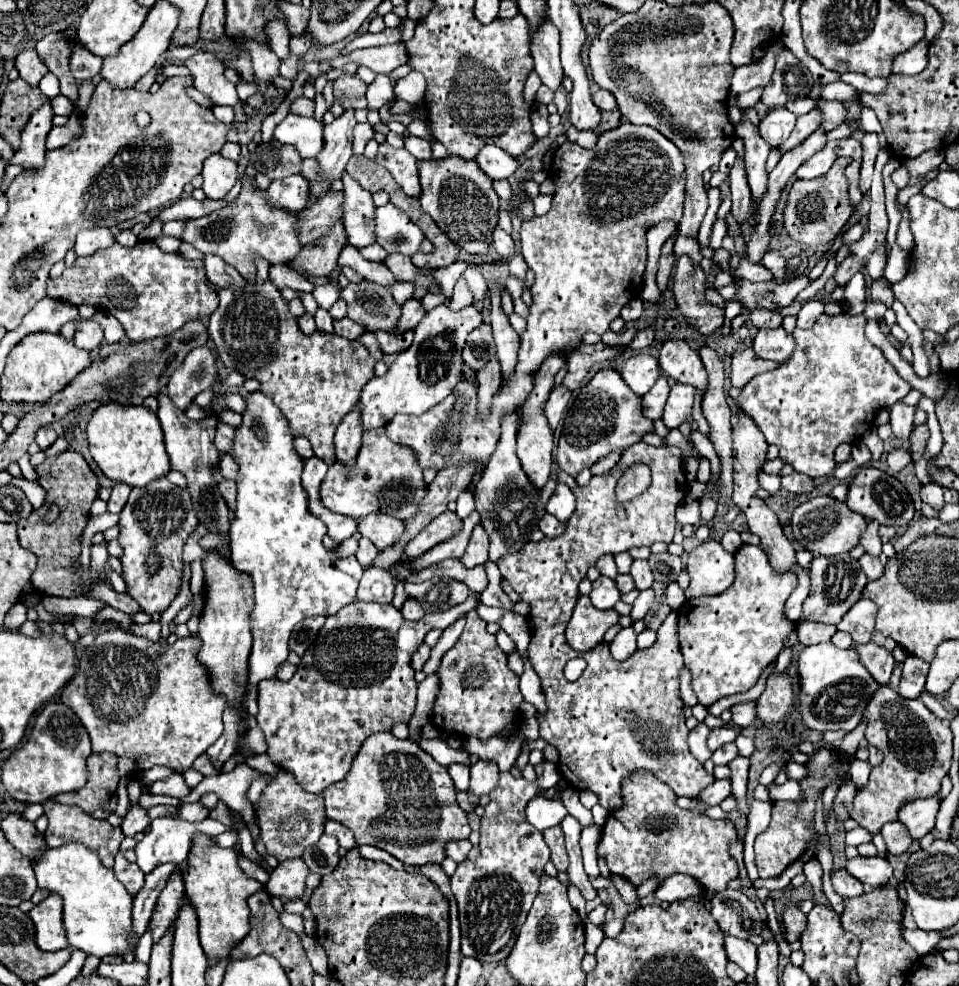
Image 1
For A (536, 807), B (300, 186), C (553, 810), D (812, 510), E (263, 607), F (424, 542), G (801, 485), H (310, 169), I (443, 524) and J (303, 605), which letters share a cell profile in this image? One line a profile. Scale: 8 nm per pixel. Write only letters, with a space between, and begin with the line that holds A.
A C
B
D
E J
F I
G
H

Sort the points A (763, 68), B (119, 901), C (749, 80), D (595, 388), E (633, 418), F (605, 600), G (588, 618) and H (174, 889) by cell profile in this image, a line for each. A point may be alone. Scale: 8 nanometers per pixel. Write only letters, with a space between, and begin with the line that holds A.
A C
B
D E
F
G
H

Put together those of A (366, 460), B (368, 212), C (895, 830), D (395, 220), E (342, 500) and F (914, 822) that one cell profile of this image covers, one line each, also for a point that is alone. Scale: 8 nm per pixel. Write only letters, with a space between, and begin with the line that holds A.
A E
B
C
D
F

